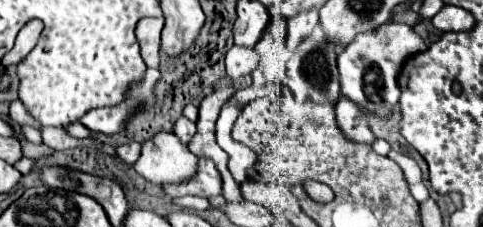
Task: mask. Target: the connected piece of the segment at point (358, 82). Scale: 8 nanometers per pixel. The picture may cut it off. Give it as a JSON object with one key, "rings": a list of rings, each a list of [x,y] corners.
{"rings":[[[389,23],[379,27],[373,33],[359,35],[349,47],[345,47],[337,57],[337,67],[341,75],[341,95],[349,101],[357,103],[369,115],[375,115],[383,121],[391,117],[393,105],[399,101],[399,85],[397,77],[403,63],[415,55],[425,51],[427,45],[419,37],[415,29],[401,23]]]}

